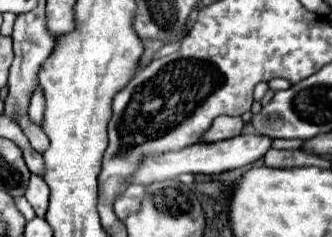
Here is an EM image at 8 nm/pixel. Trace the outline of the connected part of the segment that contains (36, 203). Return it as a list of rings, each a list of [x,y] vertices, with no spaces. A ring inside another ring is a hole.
[[[31,174],[25,198],[31,202],[31,206],[37,212],[37,216],[43,218],[45,212],[47,212],[47,206],[49,206],[49,186],[45,184],[45,180],[41,176]]]

